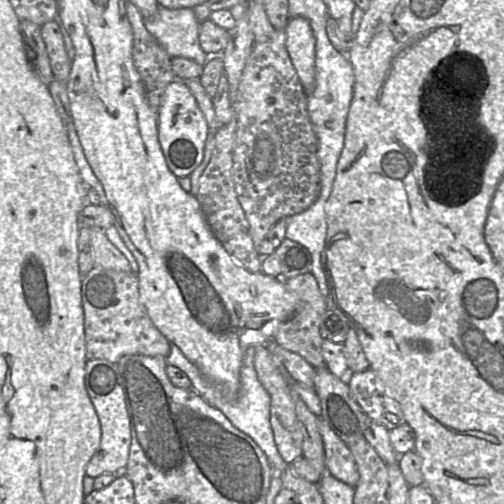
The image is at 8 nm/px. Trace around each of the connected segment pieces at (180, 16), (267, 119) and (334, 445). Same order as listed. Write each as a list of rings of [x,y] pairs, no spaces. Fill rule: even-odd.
[[[159,5],[154,16],[144,19],[144,25],[171,59],[184,57],[204,66],[210,58],[200,46],[201,22],[193,9],[169,9]]]
[[[275,29],[267,41],[253,46],[234,101],[237,132],[232,178],[257,250],[277,221],[306,210],[321,190],[318,139],[307,110],[307,93],[286,47],[286,36],[286,29]]]
[[[322,419],[318,421],[318,430],[324,445],[326,474],[354,488],[359,472],[350,448]]]

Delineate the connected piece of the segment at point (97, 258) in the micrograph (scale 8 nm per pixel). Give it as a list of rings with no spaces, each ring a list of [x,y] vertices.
[[[91,229],[91,242],[94,266],[120,272],[132,271],[126,257],[109,241],[105,232],[99,229]]]

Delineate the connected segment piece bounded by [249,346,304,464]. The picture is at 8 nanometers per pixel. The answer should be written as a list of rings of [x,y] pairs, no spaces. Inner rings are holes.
[[[254,346],[249,349],[254,351],[254,367],[257,377],[271,398],[270,423],[275,444],[283,460],[291,464],[302,457],[302,445],[304,440],[304,427],[297,418],[295,411],[295,395],[283,375],[274,366],[272,357],[267,348],[265,346]]]

